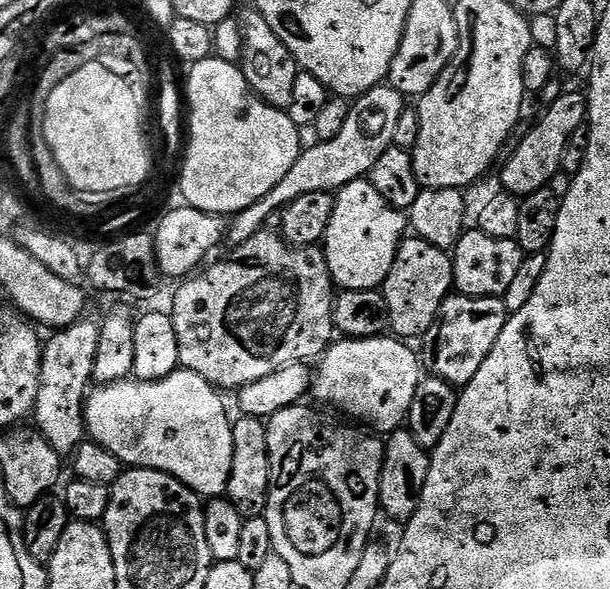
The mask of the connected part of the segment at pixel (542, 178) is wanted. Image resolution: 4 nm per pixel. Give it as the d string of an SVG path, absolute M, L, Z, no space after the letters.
M560 91L557 99L546 105L543 117L523 136L523 141L511 152L507 165L503 168L504 193L516 198L533 194L537 190L548 187L555 175L560 175L562 154L569 145L573 132L587 120L587 98L582 91Z

